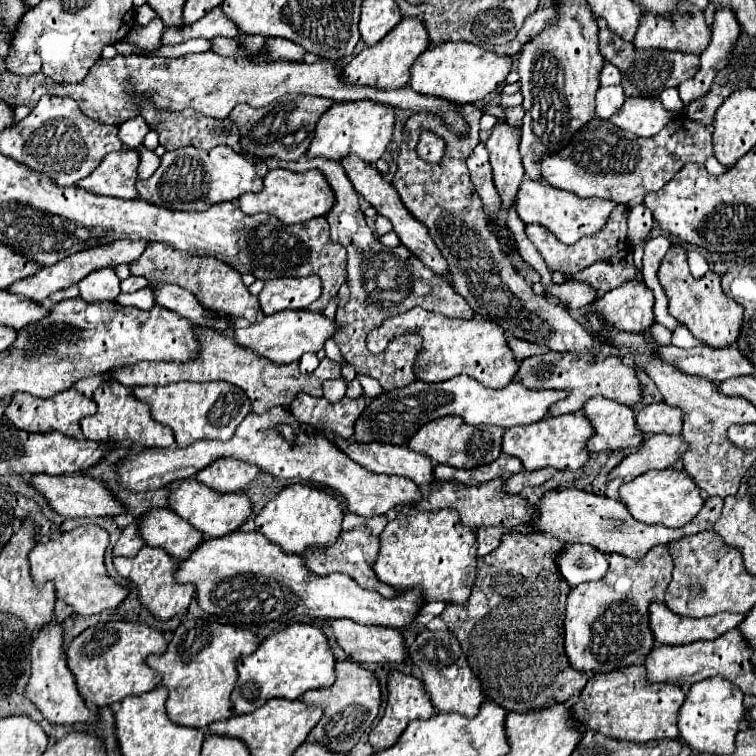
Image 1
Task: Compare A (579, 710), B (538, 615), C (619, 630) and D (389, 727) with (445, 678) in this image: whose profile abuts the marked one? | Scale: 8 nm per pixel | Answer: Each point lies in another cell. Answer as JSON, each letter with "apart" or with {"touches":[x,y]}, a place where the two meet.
{"A":"apart","B":{"touches":[469,666]},"C":"apart","D":{"touches":[427,695]}}

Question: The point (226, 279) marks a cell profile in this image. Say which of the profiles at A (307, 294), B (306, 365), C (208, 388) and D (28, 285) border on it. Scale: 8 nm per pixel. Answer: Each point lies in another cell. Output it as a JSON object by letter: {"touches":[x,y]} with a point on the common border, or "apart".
{"A":{"touches":[259,302]},"B":"apart","C":"apart","D":{"touches":[140,255]}}

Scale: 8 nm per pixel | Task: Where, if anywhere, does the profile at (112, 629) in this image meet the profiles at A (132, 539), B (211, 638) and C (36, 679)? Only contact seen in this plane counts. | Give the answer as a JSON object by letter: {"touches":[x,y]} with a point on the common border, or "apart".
{"A":"apart","B":{"touches":[154,669]},"C":{"touches":[74,678]}}

